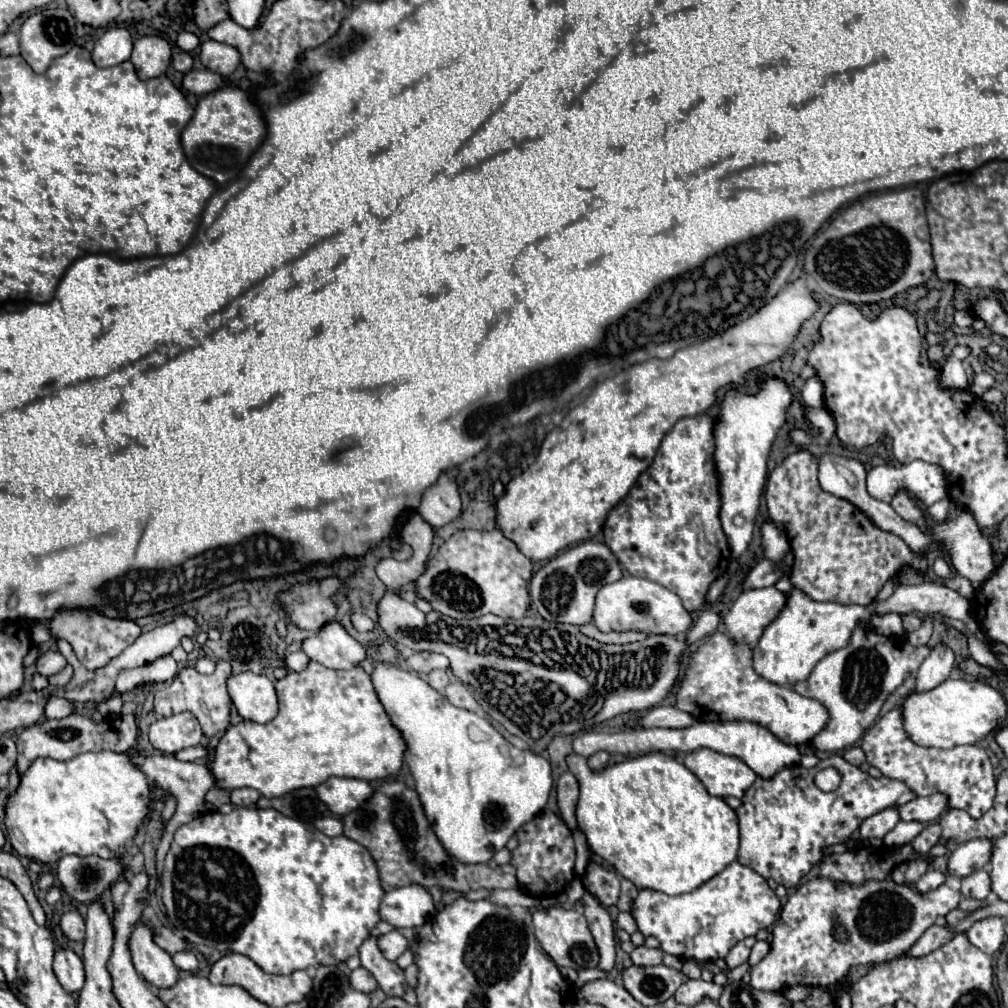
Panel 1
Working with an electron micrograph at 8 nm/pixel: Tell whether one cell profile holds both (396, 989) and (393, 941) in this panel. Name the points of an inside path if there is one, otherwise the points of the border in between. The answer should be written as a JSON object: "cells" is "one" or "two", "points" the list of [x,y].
{"cells":"two","points":[[377,937],[377,945],[380,949],[380,952],[382,952],[382,954],[384,955],[384,958],[387,958],[391,961],[396,961]]}

